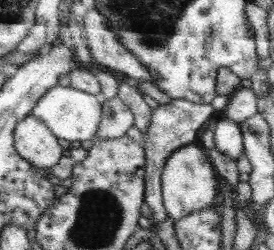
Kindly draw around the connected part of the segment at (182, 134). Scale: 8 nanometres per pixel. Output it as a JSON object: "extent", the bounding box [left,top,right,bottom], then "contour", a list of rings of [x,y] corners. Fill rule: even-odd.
{"extent":[144,98,215,225],"contour":[[[182,98],[172,99],[168,104],[160,105],[156,110],[151,110],[152,120],[147,127],[144,136],[146,154],[148,155],[149,164],[146,165],[146,204],[152,212],[152,224],[158,225],[167,218],[166,210],[163,206],[161,192],[162,169],[166,159],[178,147],[186,146],[193,143],[196,134],[205,122],[208,122],[210,116],[215,114],[211,104],[195,104]]]}

